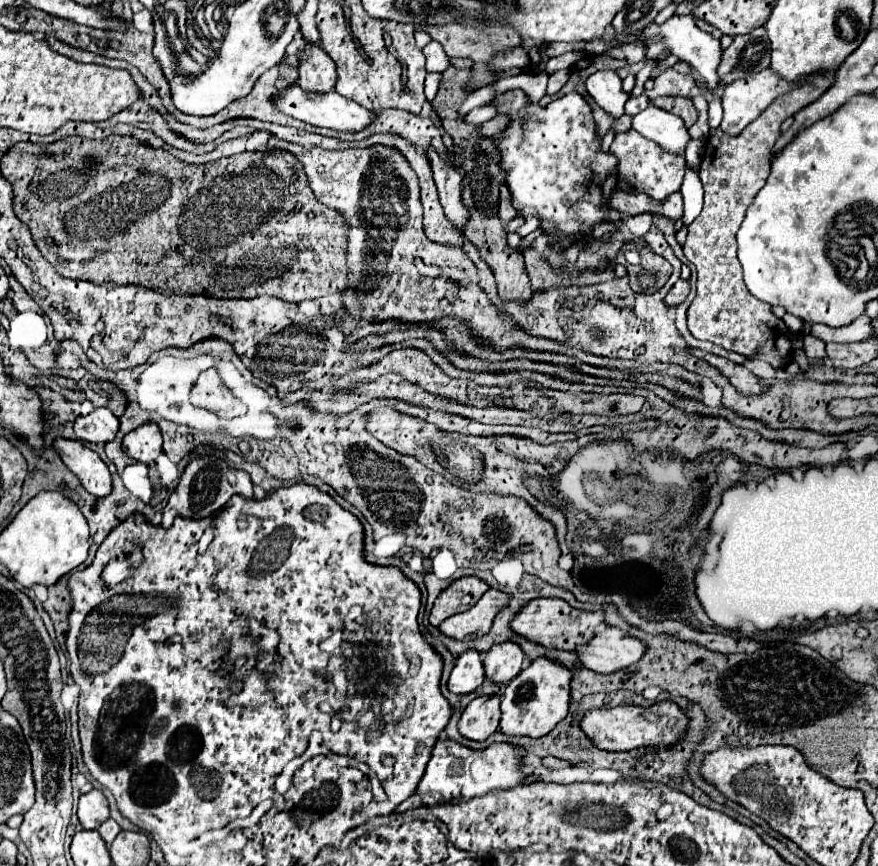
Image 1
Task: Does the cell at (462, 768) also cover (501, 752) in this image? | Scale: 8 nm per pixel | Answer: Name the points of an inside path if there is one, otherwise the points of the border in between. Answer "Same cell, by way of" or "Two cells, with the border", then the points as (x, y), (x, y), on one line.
Same cell, by way of (471, 758)

